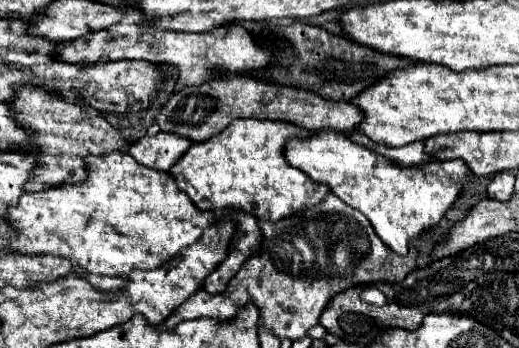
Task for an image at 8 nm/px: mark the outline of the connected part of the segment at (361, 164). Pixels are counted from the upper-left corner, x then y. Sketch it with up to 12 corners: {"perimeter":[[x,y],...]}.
{"perimeter":[[322,130],[286,162],[360,210],[392,252],[452,208],[462,160],[400,166]]}

